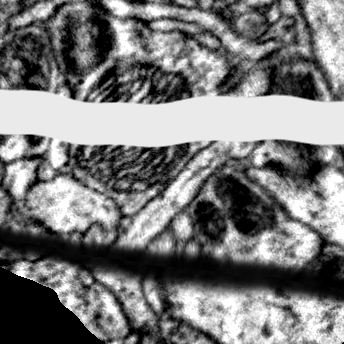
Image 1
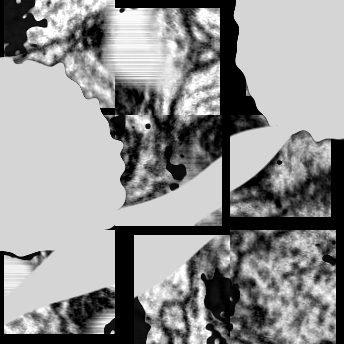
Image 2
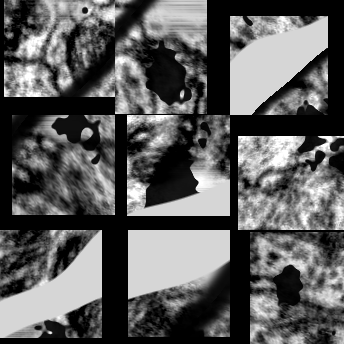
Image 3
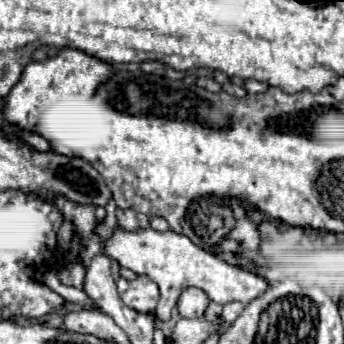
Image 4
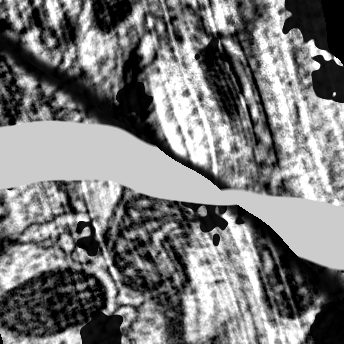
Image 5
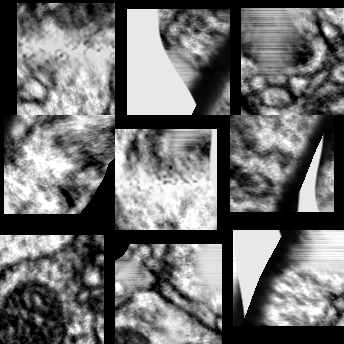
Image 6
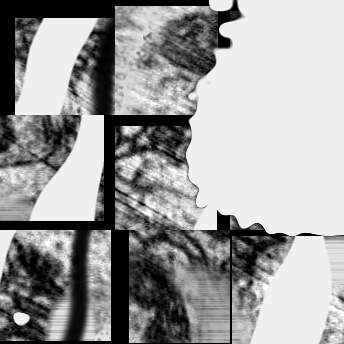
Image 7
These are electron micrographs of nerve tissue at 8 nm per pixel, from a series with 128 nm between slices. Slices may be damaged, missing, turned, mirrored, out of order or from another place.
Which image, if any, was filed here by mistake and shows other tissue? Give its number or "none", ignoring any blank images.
none

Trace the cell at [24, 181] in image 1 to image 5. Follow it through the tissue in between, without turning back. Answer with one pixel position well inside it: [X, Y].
[24, 310]

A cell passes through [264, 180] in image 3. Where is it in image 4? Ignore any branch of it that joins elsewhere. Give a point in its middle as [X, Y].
[340, 91]

